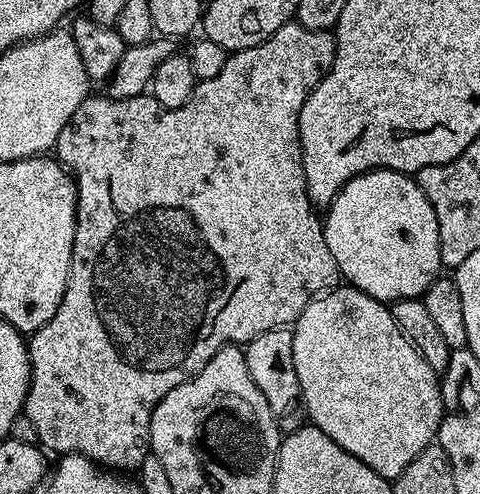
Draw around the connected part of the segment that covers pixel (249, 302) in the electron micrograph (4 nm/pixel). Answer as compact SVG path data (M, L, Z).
M290 21L275 29L275 33L259 45L232 52L223 70L215 77L200 80L193 95L181 107L164 107L152 94L146 93L130 99L86 97L79 109L75 109L69 124L59 133L55 148L57 162L75 176L77 184L77 220L69 280L55 317L27 339L29 392L23 415L35 425L37 443L46 452L86 455L94 463L121 473L129 473L132 467L133 470L140 468L141 462L151 454L149 430L153 410L171 389L198 375L219 348L244 345L259 337L259 333L296 323L312 299L342 282L341 270L335 265L335 257L331 257L331 249L327 249L322 216L309 200L299 137L299 113L305 98L332 69L336 52L337 37L333 31L316 31Z

